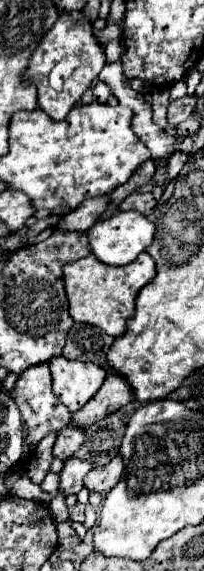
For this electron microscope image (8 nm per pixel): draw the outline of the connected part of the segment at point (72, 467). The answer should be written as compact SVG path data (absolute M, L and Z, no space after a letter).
M70 458L62 472L60 472L60 484L58 484L58 492L62 492L64 496L70 496L70 494L78 494L82 490L82 480L84 476L90 472L90 464L88 462L82 462L78 458Z

